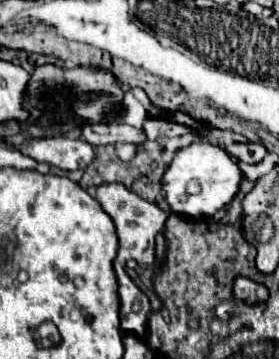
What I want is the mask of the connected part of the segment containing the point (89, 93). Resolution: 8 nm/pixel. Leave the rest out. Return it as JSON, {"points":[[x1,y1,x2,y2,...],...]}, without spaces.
{"points":[[37,65,29,75,23,107,29,113,27,123,47,127,75,121,75,125,99,123,103,119,101,111,111,111,113,119,123,113,123,89,119,79,107,69,93,67,59,67,59,65]]}

